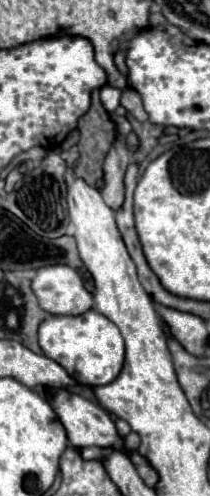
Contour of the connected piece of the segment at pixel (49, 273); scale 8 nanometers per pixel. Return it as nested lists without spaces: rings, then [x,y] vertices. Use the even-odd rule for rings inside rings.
[[[49,265],[37,269],[31,289],[51,315],[81,315],[93,307],[93,295],[85,289],[79,273],[69,265]]]

